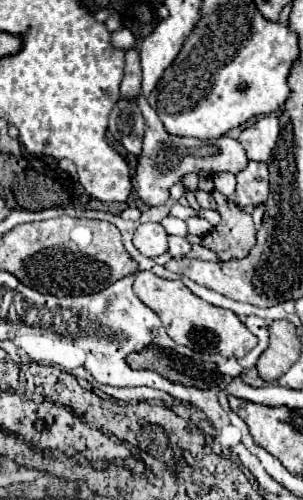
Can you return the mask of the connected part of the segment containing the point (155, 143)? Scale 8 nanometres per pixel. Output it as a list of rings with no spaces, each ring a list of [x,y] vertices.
[[[142,94],[138,96],[138,106],[146,118],[146,134],[144,134],[142,156],[140,156],[138,168],[136,168],[136,184],[138,184],[138,196],[142,198],[142,202],[146,206],[162,206],[168,200],[168,188],[174,186],[180,180],[180,176],[184,176],[186,172],[238,174],[240,170],[244,170],[244,166],[248,166],[246,150],[240,146],[238,140],[232,140],[228,136],[220,136],[214,140],[170,136],[164,130],[158,114],[148,106],[148,102]]]

